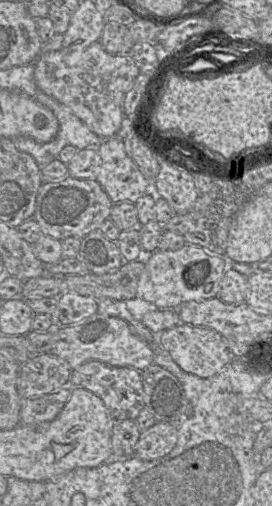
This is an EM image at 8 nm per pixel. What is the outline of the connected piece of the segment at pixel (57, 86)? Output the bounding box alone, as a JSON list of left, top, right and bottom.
[33,41,141,139]

